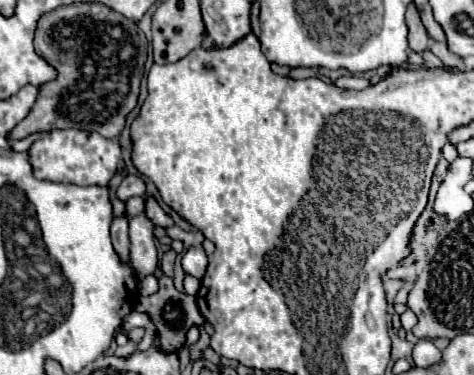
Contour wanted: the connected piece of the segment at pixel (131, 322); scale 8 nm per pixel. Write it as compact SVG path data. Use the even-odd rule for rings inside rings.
M130 312L122 322L122 330L126 330L126 332L132 328L148 328L148 326L150 326L150 318L140 312Z

